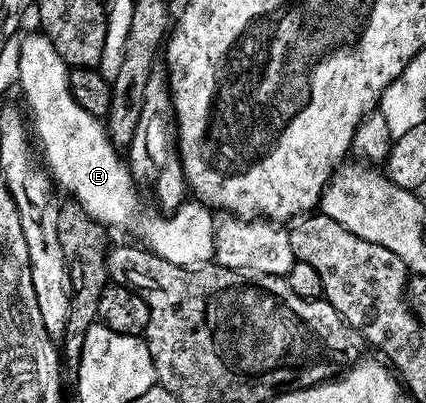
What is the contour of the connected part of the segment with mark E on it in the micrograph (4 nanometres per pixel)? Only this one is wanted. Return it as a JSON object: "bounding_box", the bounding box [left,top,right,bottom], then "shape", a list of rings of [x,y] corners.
{"bounding_box":[18,33,216,267],"shape":[[[43,33],[35,34],[26,36],[24,43],[19,44],[18,87],[24,90],[30,127],[42,143],[51,178],[61,190],[64,188],[73,194],[71,196],[80,204],[81,210],[104,226],[130,227],[134,224],[140,241],[152,254],[179,267],[211,264],[216,250],[213,212],[199,201],[186,201],[173,213],[164,214],[168,215],[166,217],[154,211],[138,216],[134,212],[138,185],[125,158],[110,141],[105,124],[74,101],[74,93],[70,93],[68,64],[58,57],[54,45],[50,45]]]}

